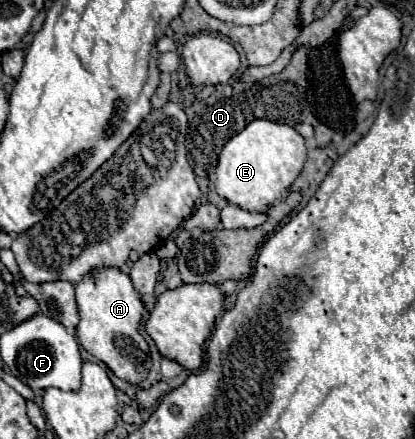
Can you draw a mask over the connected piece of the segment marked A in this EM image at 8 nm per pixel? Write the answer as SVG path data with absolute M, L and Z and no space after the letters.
M101 267L85 273L83 281L75 283L75 295L81 317L77 325L81 347L95 359L103 361L119 379L125 379L133 385L141 383L149 371L149 365L145 365L149 359L149 347L137 331L145 307L139 293L133 289L131 279L115 267Z

